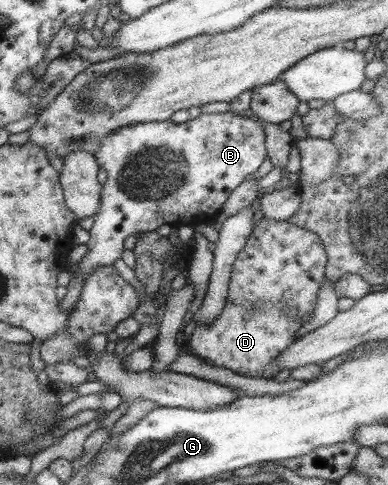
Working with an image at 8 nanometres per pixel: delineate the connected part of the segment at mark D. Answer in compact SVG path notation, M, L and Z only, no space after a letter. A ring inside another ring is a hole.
M263 217L233 263L226 308L216 320L208 324L195 322L190 349L195 356L211 365L244 376L273 379L282 371L282 367L277 365L278 359L298 341L297 332L302 327L302 315L317 309L317 297L326 277L326 266L325 244L313 230L302 229L289 220L270 221Z

